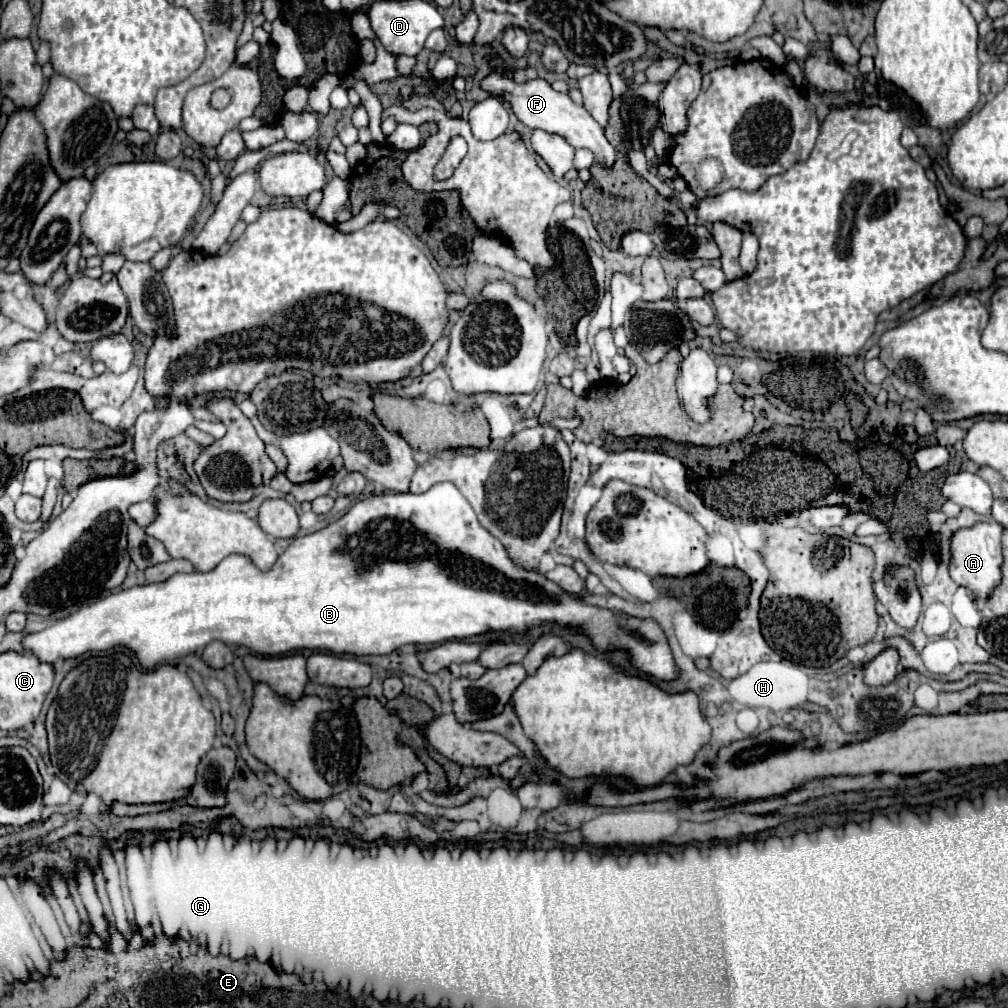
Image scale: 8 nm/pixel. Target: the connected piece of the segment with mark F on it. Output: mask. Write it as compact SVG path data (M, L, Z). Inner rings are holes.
M490 72L488 76L482 78L480 88L492 96L500 96L504 102L508 102L508 106L512 108L512 112L516 114L516 118L530 126L530 128L540 128L552 134L560 134L562 138L566 138L574 148L588 148L594 152L594 156L606 166L610 168L616 160L616 150L614 146L604 138L604 130L600 128L600 124L586 112L584 106L574 104L570 100L568 94L556 92L546 80L542 78L534 78L528 82L518 84L516 80L512 80L506 74L500 72Z

